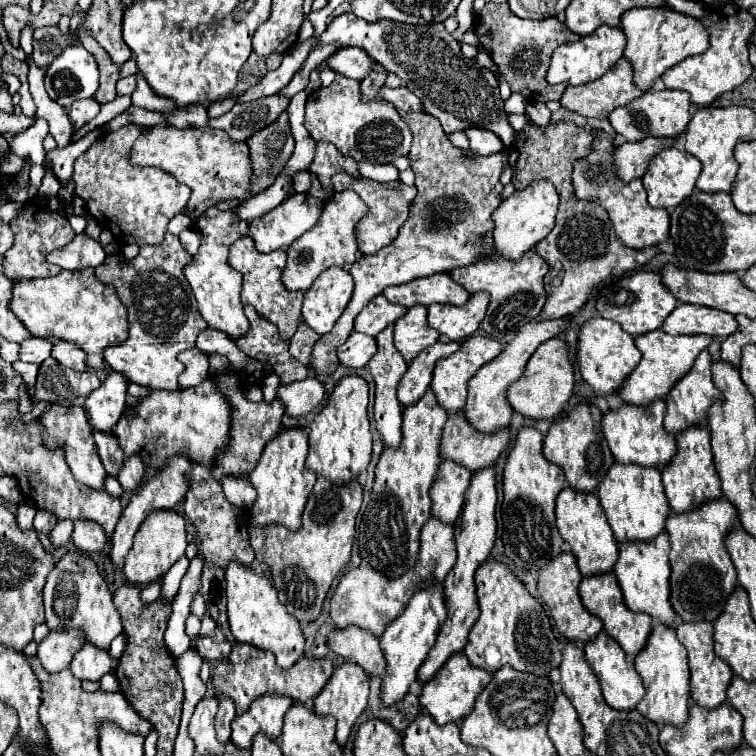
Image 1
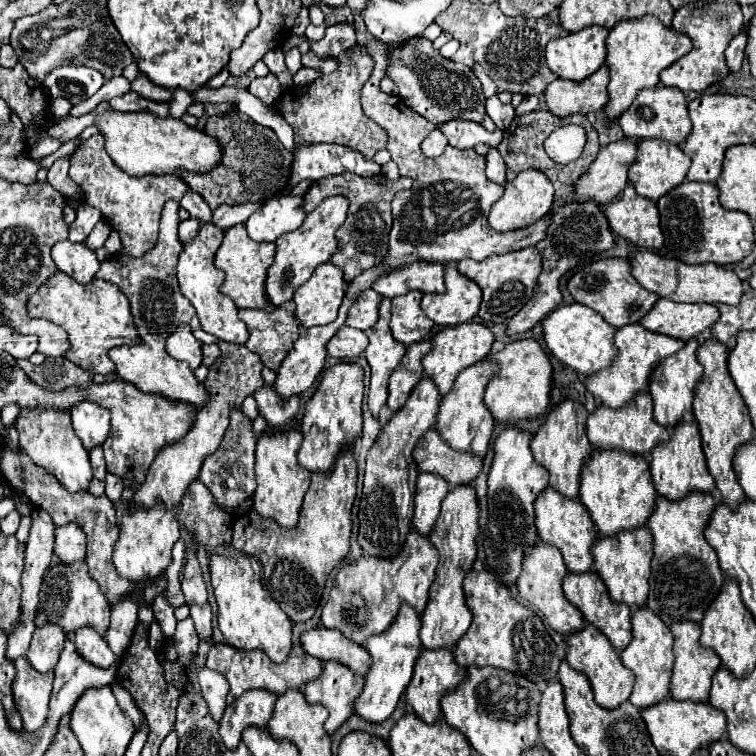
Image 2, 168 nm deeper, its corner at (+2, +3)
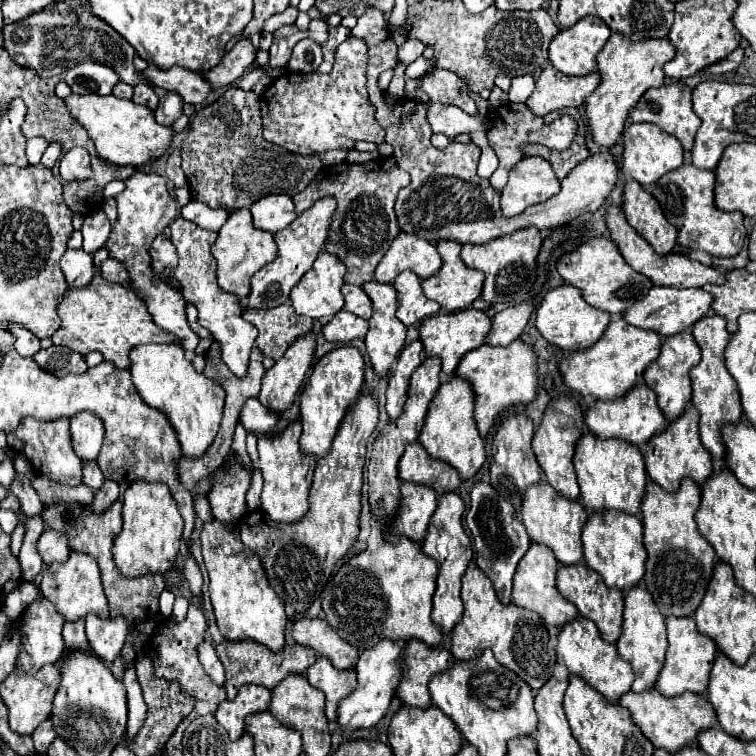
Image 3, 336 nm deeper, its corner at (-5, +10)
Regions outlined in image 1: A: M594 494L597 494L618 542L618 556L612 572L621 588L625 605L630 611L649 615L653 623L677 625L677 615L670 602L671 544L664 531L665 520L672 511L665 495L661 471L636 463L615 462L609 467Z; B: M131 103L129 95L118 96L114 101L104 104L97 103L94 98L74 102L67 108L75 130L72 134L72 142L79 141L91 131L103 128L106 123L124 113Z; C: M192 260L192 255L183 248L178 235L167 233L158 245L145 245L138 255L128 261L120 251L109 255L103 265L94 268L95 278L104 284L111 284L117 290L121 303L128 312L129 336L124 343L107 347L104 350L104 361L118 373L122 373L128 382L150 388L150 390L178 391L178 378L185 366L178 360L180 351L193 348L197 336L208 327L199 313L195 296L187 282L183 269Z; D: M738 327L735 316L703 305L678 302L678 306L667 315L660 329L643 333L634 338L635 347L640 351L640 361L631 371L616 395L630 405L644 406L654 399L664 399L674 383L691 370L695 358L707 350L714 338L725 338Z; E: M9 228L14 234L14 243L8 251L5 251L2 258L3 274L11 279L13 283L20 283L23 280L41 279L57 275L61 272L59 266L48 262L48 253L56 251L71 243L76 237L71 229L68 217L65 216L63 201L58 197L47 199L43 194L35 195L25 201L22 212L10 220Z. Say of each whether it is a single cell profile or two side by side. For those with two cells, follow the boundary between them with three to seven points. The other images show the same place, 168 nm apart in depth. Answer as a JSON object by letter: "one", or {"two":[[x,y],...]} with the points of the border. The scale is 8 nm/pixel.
{"A":{"two":[[663,531],[652,538],[626,540],[618,543]]},"B":{"two":[[100,104],[95,116],[75,131]]},"C":"one","D":{"two":[[660,330],[673,335],[703,333],[713,338]]},"E":"one"}

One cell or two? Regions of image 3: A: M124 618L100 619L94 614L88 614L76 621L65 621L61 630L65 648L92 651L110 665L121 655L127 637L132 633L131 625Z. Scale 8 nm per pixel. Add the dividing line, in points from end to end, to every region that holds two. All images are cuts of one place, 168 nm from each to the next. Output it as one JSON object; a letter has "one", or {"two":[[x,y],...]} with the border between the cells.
{"A":{"two":[[85,618],[84,634],[92,650]]}}

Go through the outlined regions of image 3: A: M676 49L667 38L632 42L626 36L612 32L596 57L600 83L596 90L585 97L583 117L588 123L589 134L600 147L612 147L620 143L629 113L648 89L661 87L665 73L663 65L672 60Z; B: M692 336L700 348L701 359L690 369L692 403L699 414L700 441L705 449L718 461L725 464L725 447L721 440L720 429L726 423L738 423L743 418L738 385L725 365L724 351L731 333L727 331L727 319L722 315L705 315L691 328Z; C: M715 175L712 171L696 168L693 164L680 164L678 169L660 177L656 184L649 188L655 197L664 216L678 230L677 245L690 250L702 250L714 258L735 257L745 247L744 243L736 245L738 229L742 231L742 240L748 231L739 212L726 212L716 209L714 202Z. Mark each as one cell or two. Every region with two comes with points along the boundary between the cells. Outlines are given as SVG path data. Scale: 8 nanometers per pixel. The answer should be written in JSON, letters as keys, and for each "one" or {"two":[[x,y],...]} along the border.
{"A":"one","B":"one","C":"one"}

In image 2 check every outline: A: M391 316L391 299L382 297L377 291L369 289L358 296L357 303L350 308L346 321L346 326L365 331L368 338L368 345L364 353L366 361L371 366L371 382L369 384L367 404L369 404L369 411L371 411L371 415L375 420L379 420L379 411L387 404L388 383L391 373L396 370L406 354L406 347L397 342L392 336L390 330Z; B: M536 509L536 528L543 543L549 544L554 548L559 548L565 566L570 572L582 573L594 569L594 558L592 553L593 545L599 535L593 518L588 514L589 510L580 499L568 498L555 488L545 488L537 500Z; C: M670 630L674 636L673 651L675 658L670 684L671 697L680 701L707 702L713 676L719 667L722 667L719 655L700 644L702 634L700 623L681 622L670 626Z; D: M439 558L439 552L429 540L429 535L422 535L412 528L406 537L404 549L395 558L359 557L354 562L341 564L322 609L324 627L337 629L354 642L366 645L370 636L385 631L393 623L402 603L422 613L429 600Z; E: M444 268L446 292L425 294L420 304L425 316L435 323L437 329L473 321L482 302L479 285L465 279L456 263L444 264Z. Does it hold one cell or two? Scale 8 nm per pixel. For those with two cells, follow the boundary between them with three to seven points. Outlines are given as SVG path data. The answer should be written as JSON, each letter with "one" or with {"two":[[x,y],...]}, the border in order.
{"A":{"two":[[383,297],[379,304],[378,319],[365,331]]},"B":"one","C":"one","D":"one","E":"one"}

